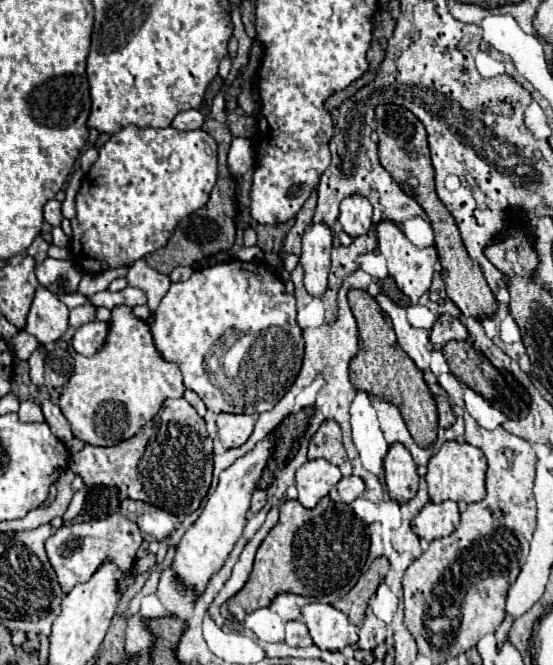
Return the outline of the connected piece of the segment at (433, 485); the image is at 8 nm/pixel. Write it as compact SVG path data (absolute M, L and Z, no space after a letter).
M446 441L436 455L430 457L426 483L432 503L442 503L446 499L450 501L466 501L476 503L486 495L484 489L484 471L486 471L486 457L484 453L470 445L470 443L458 443L458 441Z

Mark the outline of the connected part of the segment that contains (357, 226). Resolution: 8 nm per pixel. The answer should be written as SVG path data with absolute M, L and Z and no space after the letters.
M350 195L340 203L338 223L350 237L364 235L372 227L372 205L362 195Z

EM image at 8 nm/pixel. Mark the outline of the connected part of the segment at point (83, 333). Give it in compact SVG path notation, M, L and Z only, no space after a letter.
M92 321L92 323L84 323L82 327L76 329L72 345L80 355L94 355L96 351L100 351L100 347L104 345L108 333L108 325L102 321Z

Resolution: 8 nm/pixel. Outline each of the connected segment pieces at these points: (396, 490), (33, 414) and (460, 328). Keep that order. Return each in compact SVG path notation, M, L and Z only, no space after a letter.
M402 443L390 445L384 457L384 469L386 469L386 487L392 499L404 503L412 495L416 495L418 491L416 463Z
M22 401L18 417L22 423L44 423L44 413L42 407L34 401Z
M444 313L438 317L430 331L430 343L434 349L442 349L452 339L468 339L468 329L460 319Z

